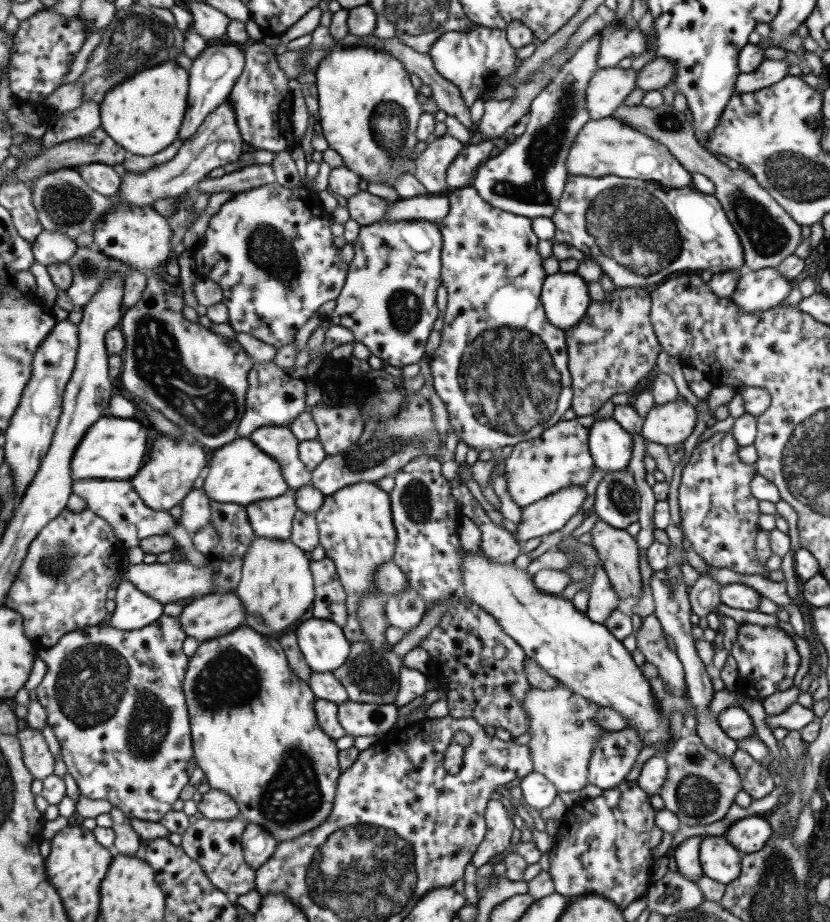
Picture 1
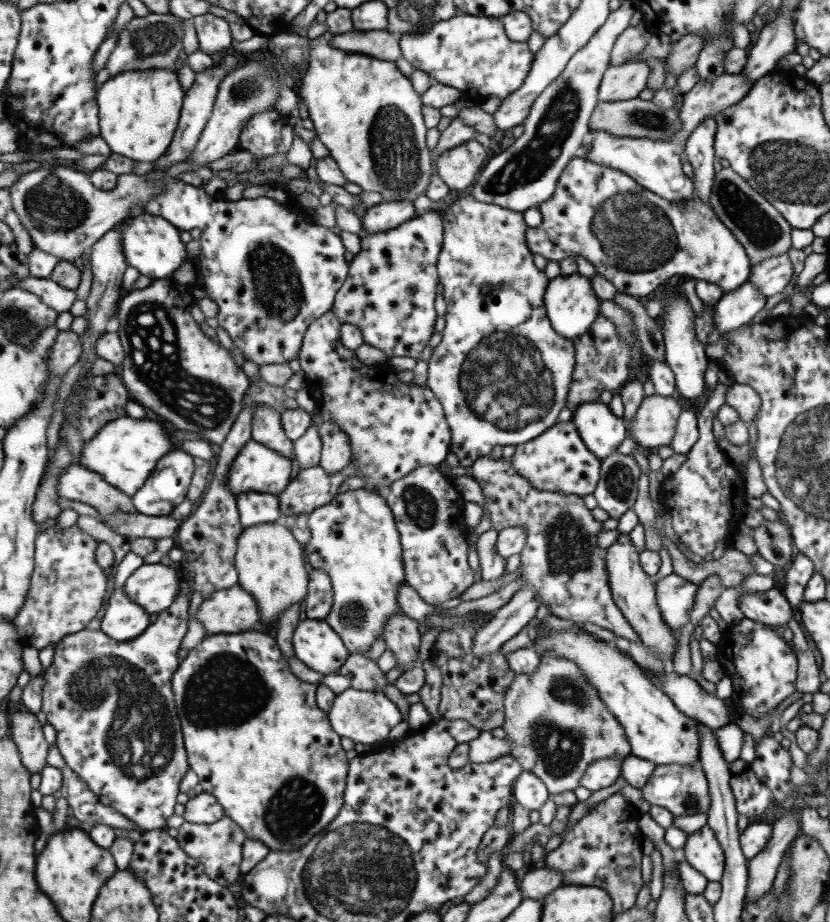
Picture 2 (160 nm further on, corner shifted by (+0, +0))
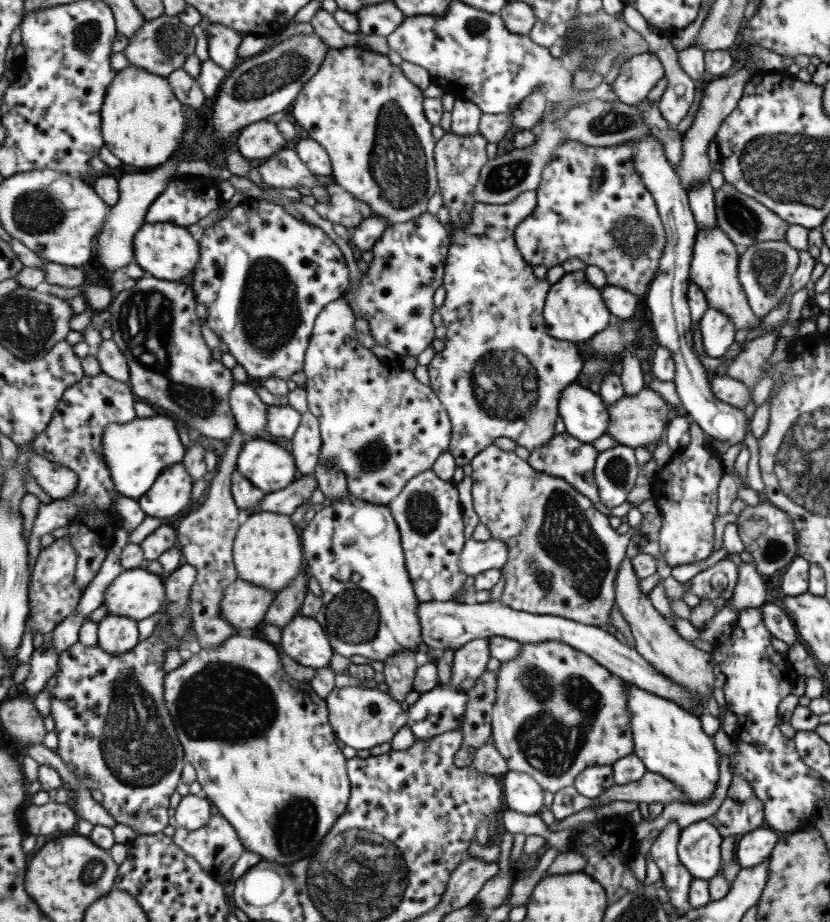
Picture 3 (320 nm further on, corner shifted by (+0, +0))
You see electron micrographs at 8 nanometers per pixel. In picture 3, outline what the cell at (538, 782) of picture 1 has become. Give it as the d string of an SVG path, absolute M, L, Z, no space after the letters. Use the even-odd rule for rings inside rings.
M507 771L501 776L502 801L509 810L521 814L537 814L543 790L528 774Z

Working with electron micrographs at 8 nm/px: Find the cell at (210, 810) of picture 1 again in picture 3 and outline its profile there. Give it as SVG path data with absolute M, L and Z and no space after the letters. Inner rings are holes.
M189 793L181 798L175 808L174 818L181 828L199 830L209 822L213 813L214 809L206 796L201 798Z

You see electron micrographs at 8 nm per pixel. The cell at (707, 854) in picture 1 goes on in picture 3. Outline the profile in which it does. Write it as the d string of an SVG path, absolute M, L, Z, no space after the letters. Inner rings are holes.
M698 820L680 830L676 851L679 862L692 878L707 882L720 868L719 831L711 820Z

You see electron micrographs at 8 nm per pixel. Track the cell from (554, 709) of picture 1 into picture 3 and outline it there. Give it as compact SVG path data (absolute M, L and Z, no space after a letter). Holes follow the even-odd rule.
M533 642L533 644L521 644L519 656L502 662L496 671L496 697L490 714L490 733L493 738L493 746L505 761L508 771L528 774L543 791L550 793L559 792L573 785L574 778L588 766L610 766L619 758L633 753L633 741L631 738L630 716L626 707L628 686L614 674L611 674L603 665L575 650L563 642Z

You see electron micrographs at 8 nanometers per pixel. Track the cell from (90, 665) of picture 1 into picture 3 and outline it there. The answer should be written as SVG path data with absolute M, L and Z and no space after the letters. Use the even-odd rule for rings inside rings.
M187 564L173 572L166 580L167 600L171 607L166 610L166 626L162 632L154 631L129 653L109 655L99 644L93 647L77 642L60 654L60 665L55 676L48 682L51 694L51 716L59 737L57 752L87 788L102 792L101 803L118 823L130 826L139 835L162 833L169 826L169 800L177 786L182 783L186 763L184 745L169 712L165 698L165 677L163 670L165 652L172 649L172 622L189 608L190 594L197 579L197 568Z

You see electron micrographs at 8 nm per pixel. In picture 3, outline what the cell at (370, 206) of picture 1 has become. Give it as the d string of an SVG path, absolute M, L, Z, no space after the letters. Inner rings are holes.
M292 147L277 151L273 156L267 158L260 166L255 166L261 180L274 188L295 188L295 186L319 186L324 184L315 181L307 168L301 163Z

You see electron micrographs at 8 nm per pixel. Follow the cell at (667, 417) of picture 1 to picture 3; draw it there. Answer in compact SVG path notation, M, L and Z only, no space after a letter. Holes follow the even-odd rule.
M645 386L633 396L624 394L619 400L606 405L608 414L606 434L615 439L619 445L632 449L638 446L646 447L651 442L657 444L663 440L664 430L672 413L667 409L667 403L661 397L662 395Z

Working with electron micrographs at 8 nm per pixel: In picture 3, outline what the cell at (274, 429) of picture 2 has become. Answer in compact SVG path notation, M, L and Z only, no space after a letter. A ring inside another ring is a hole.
M237 383L229 392L229 403L236 421L236 428L248 441L267 438L267 405L263 403L254 388L246 383Z

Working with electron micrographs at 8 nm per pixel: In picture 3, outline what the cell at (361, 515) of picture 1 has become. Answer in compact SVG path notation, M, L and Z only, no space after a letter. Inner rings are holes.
M347 492L341 501L313 509L307 522L299 535L304 569L306 575L317 581L322 600L314 619L324 631L334 654L348 659L357 655L383 662L399 651L416 653L417 645L422 642L416 613L418 600L405 570L400 535L388 507L361 501Z

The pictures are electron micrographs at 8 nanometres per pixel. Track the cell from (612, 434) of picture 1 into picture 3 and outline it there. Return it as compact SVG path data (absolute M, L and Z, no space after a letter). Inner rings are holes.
M577 382L569 383L560 392L557 410L564 424L564 431L581 442L591 445L593 440L599 438L602 434L606 434L608 423L606 405L597 393L579 386Z

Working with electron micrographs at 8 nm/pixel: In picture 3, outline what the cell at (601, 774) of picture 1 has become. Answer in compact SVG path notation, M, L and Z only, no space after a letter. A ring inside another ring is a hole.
M610 766L585 767L574 778L573 789L585 798L598 797L614 786Z

